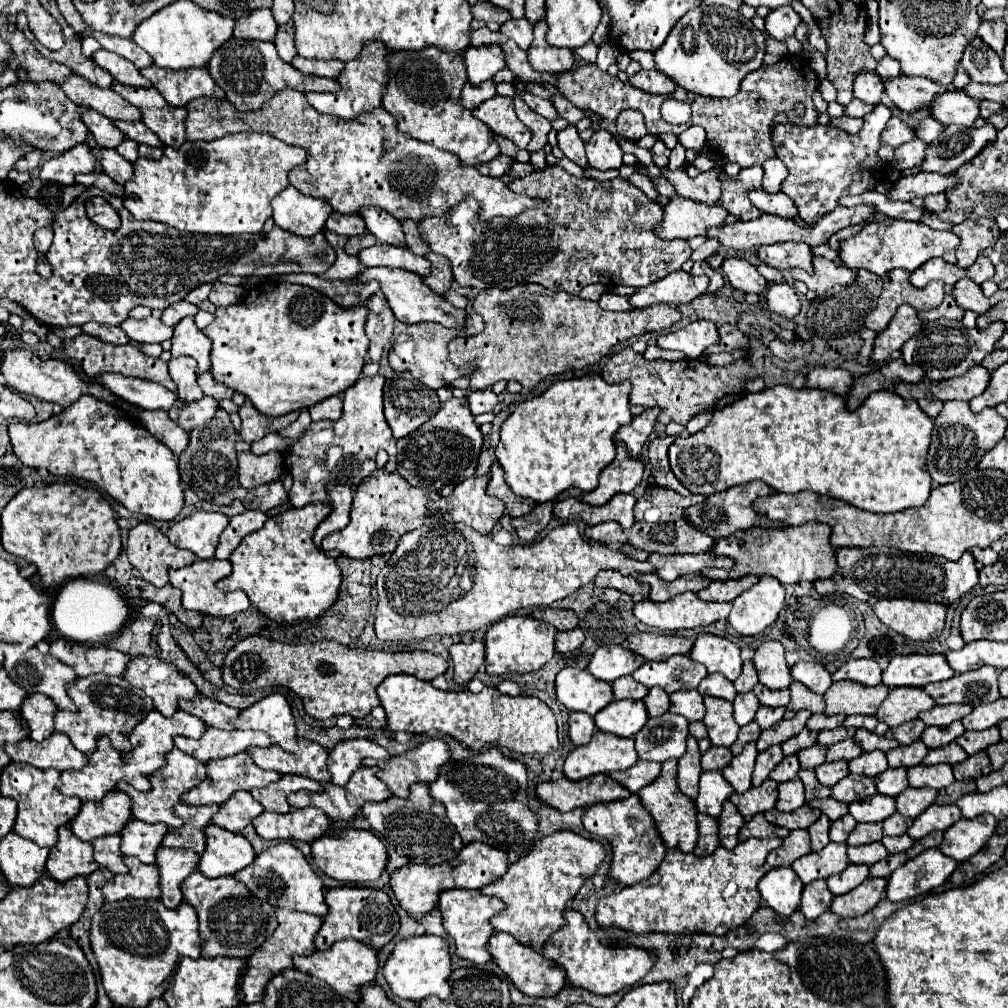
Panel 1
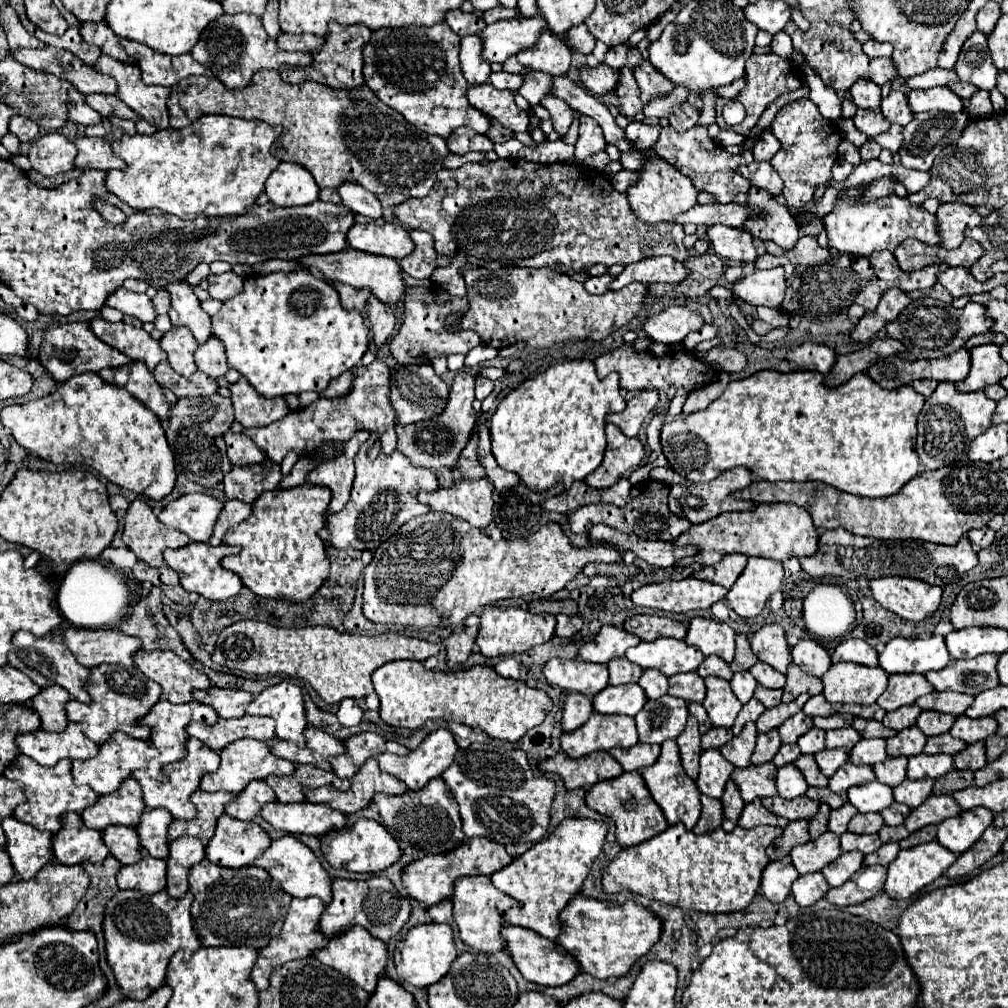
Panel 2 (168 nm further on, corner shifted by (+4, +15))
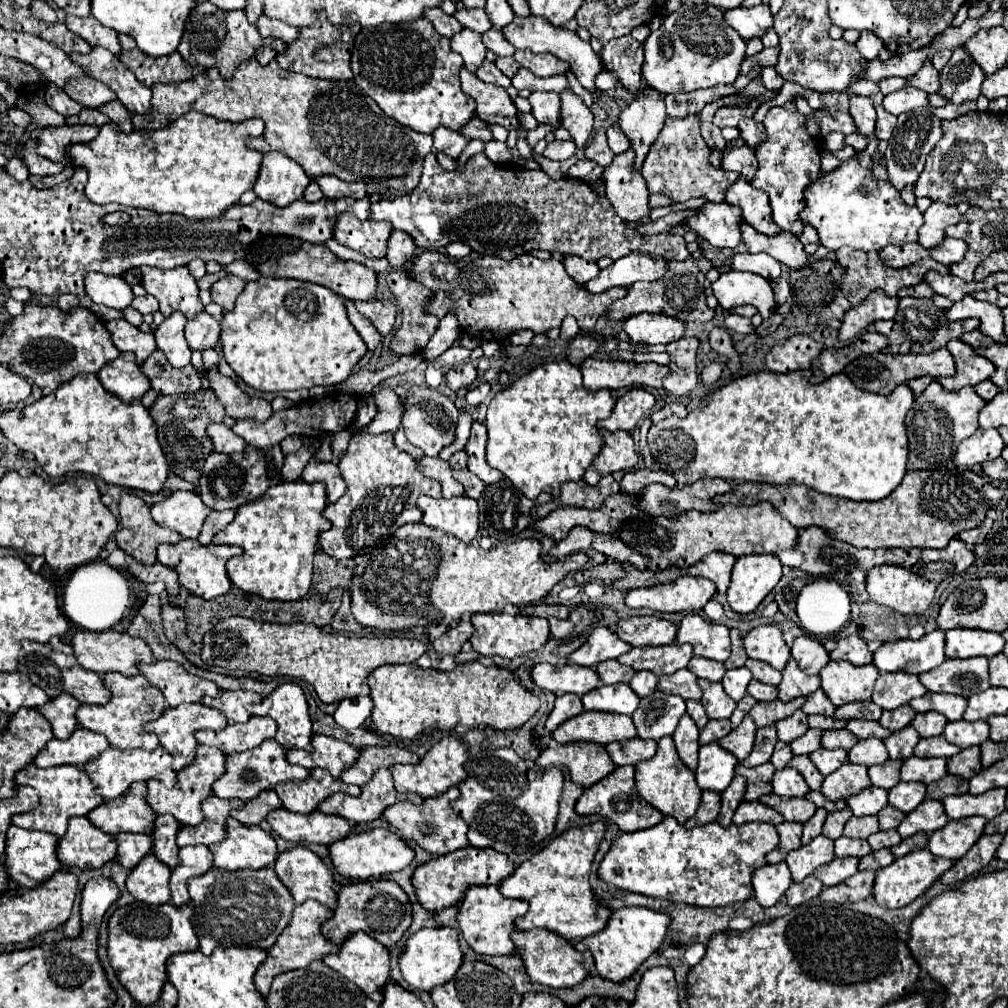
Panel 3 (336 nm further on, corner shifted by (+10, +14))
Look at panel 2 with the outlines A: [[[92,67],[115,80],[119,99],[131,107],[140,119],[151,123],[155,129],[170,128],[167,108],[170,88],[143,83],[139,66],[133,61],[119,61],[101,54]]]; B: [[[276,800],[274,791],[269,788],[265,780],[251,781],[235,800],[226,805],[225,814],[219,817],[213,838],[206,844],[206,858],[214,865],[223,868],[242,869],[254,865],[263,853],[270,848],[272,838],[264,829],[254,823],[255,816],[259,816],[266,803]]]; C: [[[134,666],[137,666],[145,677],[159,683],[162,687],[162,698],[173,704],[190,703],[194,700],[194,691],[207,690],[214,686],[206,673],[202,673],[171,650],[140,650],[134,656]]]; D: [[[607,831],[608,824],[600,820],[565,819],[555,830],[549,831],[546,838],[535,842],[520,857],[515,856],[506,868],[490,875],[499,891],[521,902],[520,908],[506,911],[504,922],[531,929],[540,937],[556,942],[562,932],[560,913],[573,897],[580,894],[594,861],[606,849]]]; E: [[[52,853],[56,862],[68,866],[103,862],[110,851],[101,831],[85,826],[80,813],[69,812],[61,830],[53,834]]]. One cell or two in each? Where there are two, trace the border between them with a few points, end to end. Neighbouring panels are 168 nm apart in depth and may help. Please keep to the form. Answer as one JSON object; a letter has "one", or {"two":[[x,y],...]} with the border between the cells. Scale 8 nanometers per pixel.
{"A":"one","B":{"two":[[225,814],[243,821],[253,822]]},"C":"one","D":"one","E":"one"}

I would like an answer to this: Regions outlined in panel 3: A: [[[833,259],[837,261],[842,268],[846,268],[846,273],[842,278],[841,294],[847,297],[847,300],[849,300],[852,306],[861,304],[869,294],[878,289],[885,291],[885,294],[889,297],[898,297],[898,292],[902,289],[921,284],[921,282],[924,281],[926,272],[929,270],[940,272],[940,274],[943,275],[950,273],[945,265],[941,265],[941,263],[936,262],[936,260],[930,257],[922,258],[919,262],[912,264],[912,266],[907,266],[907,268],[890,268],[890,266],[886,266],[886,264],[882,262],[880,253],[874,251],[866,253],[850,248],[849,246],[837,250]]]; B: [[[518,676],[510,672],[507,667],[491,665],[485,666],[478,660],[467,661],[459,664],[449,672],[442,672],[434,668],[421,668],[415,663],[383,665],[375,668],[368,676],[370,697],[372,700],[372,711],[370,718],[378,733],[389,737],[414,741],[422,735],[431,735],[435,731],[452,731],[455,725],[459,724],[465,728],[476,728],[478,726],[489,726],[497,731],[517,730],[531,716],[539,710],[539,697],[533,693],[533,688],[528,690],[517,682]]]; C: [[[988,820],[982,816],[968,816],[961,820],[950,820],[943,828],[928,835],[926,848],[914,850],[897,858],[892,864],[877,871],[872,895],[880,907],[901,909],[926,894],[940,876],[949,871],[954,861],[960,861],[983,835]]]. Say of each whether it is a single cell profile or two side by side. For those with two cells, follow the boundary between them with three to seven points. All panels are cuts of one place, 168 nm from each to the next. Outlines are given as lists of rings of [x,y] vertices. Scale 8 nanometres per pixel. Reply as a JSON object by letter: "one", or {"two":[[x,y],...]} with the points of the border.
{"A":"one","B":"one","C":{"two":[[926,846],[932,853],[947,857],[953,861]]}}

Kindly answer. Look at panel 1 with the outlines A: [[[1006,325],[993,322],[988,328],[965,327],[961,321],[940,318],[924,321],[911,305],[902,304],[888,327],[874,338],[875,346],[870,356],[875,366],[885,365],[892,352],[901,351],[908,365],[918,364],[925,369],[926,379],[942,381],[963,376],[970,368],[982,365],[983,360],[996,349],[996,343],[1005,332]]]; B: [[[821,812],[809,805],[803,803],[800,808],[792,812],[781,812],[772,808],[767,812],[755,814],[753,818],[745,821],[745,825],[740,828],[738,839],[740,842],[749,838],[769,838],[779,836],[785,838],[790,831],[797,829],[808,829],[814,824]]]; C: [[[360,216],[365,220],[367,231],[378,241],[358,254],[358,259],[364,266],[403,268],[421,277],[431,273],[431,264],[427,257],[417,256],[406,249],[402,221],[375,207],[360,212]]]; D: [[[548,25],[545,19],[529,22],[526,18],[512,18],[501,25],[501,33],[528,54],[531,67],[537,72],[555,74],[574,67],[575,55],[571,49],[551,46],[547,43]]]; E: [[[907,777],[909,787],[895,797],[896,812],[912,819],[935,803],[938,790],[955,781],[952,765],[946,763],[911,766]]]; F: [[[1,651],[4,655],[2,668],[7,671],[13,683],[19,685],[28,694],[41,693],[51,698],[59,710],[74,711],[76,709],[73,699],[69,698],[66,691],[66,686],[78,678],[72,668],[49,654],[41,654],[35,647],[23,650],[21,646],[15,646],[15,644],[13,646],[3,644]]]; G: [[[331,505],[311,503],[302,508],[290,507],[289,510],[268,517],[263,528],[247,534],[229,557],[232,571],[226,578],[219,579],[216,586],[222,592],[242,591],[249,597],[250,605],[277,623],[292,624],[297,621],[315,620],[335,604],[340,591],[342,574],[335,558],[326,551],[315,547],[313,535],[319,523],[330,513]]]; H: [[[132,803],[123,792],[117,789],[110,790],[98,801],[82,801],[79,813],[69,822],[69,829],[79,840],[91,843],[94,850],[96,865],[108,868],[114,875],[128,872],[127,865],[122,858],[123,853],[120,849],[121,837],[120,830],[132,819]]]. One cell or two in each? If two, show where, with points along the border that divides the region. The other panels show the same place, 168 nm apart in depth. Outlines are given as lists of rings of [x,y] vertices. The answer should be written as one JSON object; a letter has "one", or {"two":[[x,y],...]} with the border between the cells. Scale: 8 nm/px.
{"A":{"two":[[924,321],[918,332],[900,350]]},"B":{"two":[[764,813],[764,817],[770,823],[783,826],[789,831]]},"C":{"two":[[378,243],[388,243],[405,249]]},"D":{"two":[[532,23],[533,37],[528,48],[525,50]]},"E":{"two":[[909,787],[927,786],[933,787],[937,791]]},"F":"one","G":"one","H":{"two":[[117,834],[100,835],[91,842]]}}

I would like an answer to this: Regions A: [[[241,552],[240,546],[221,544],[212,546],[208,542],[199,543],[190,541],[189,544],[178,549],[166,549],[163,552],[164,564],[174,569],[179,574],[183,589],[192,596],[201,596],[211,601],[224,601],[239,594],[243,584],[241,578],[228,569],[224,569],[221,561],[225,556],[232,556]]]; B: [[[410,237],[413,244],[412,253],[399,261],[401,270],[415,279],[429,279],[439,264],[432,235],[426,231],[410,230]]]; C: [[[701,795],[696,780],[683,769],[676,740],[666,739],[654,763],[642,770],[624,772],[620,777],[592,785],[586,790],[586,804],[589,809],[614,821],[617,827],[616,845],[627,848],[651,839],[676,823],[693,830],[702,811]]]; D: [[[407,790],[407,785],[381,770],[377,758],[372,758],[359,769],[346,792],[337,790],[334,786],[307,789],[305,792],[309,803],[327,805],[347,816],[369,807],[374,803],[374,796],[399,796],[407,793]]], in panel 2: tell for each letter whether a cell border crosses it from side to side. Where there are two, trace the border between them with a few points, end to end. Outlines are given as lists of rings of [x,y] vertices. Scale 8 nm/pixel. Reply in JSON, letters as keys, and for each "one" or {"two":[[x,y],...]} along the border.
{"A":"one","B":"one","C":{"two":[[640,770],[639,772],[646,788],[669,824]]},"D":"one"}

